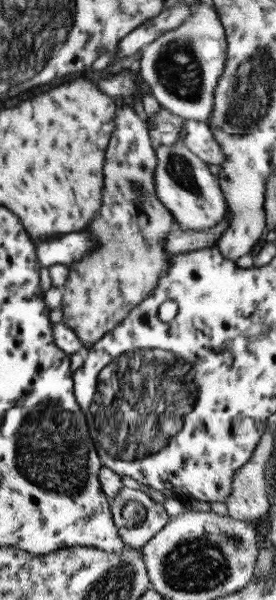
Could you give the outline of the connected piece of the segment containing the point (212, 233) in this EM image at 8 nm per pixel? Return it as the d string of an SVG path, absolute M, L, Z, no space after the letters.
M225 212L223 220L219 220L219 224L215 224L215 226L211 226L211 230L199 232L199 230L185 231L181 228L175 228L175 230L165 233L165 237L163 237L163 250L174 255L216 246L221 231L227 227L227 223L229 223L229 212Z

